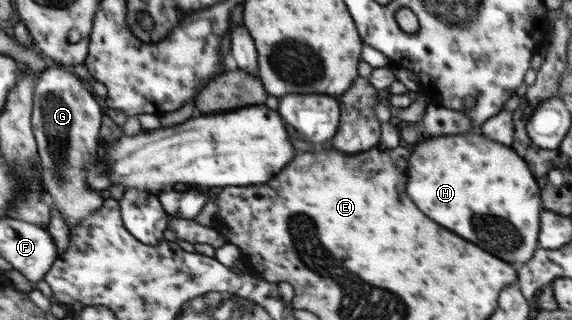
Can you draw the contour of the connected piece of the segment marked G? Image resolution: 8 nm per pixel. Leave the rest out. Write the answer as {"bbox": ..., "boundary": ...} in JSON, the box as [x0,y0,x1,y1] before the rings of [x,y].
{"bbox":[32,67,105,227],"boundary":[[[48,67],[38,73],[33,93],[32,131],[42,159],[43,185],[46,185],[54,208],[62,214],[68,227],[82,223],[105,200],[100,191],[86,185],[82,179],[86,178],[89,165],[93,165],[98,156],[98,141],[102,141],[99,129],[104,113],[102,101],[84,88],[74,74],[57,67]]]}

